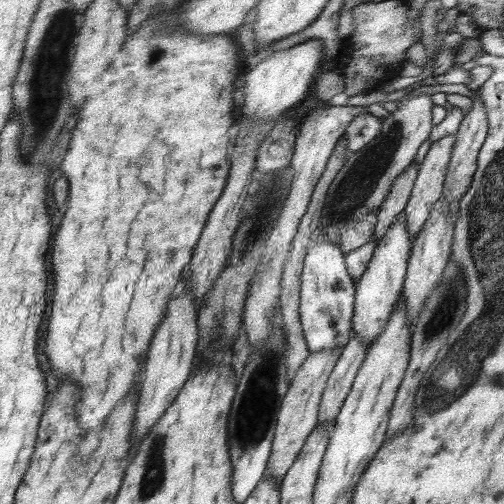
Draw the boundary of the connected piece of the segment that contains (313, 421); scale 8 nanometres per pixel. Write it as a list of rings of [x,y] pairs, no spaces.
[[[338,347],[311,352],[296,371],[294,378],[291,378],[288,394],[285,395],[281,404],[281,411],[277,416],[272,455],[269,457],[265,474],[272,477],[278,486],[298,460],[310,434],[319,422],[321,400],[324,398],[325,387],[328,386],[329,376],[332,374],[340,356],[341,350]]]

